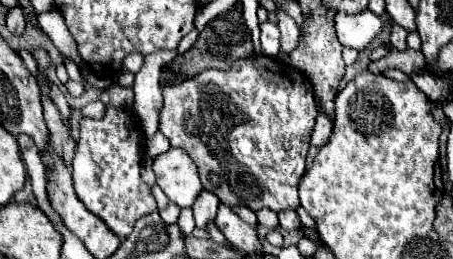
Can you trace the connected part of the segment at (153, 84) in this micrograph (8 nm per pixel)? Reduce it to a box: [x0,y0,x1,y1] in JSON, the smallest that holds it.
[134,51,176,137]

